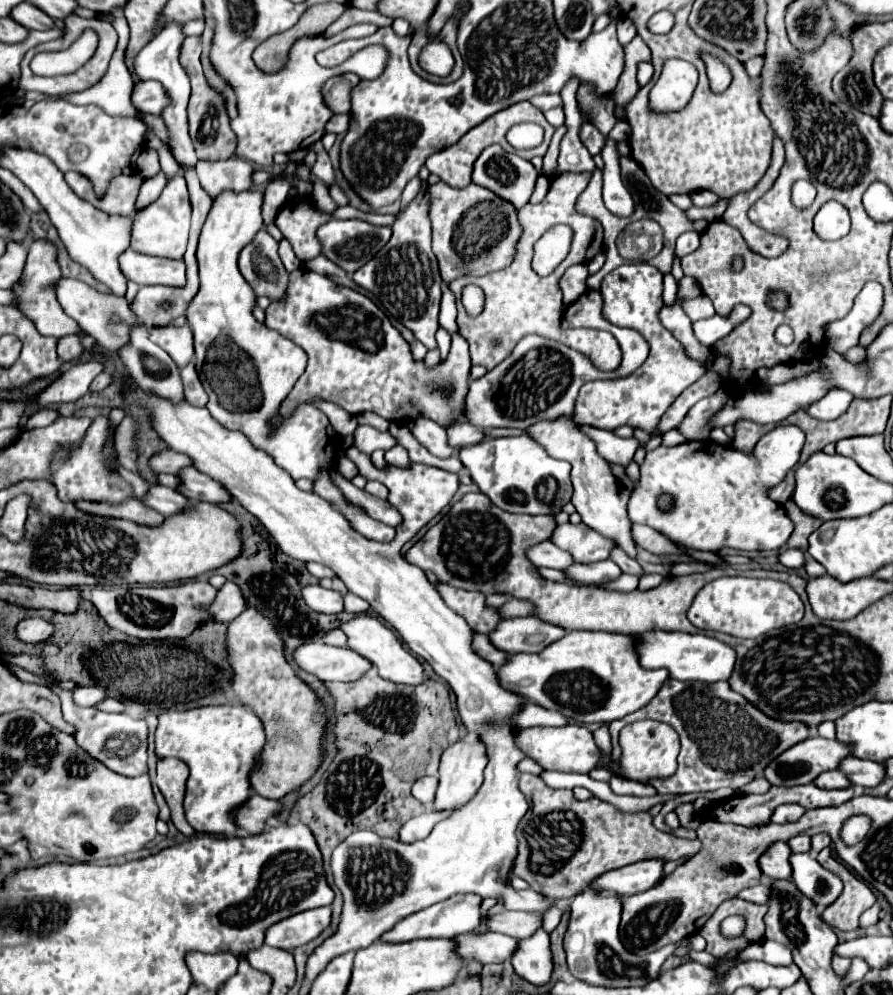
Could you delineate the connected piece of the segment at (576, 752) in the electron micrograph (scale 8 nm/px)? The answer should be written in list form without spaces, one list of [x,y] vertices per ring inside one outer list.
[[[568,723],[564,727],[528,727],[528,729],[520,729],[516,735],[516,747],[530,759],[534,759],[542,769],[550,769],[550,771],[572,771],[572,773],[590,773],[590,769],[594,765],[598,765],[600,761],[608,763],[616,773],[616,765],[612,763],[612,759],[602,759],[600,749],[594,743],[592,733],[578,723]]]

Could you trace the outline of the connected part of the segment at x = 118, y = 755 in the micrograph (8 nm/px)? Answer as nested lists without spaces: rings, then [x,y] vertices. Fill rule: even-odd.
[[[64,691],[64,703],[62,713],[68,723],[74,725],[74,739],[78,741],[78,747],[96,761],[102,761],[110,771],[124,775],[124,777],[140,777],[142,773],[148,773],[146,767],[146,739],[148,739],[148,727],[146,721],[134,719],[126,713],[104,713],[96,707],[78,707],[72,703],[70,693]]]

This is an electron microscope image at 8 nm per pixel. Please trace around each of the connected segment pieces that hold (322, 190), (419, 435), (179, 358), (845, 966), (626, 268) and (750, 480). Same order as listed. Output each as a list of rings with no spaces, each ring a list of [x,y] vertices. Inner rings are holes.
[[[316,183],[314,191],[312,191],[312,201],[314,201],[314,205],[316,205],[320,211],[324,211],[324,213],[332,213],[332,211],[336,209],[336,203],[334,203],[334,201],[330,199],[330,195],[328,195],[328,187],[322,185],[322,183]]]
[[[420,417],[420,419],[412,421],[412,423],[410,423],[410,431],[412,431],[412,435],[414,435],[432,455],[436,455],[436,457],[440,457],[440,459],[448,459],[448,457],[460,453],[460,449],[462,449],[462,445],[460,445],[460,447],[452,447],[452,445],[448,443],[448,433],[446,433],[446,429],[440,427],[440,425],[436,425],[436,423],[430,421],[430,419]]]
[[[188,325],[184,327],[154,327],[150,331],[150,341],[162,347],[178,367],[186,367],[194,357],[192,347],[192,331]]]
[[[834,957],[832,959],[832,969],[834,969],[834,973],[838,975],[838,977],[844,977],[846,973],[848,973],[848,969],[850,969],[850,959],[846,959],[846,957]]]
[[[648,263],[622,265],[602,279],[600,293],[604,301],[602,315],[606,315],[606,319],[618,327],[640,331],[642,337],[650,343],[652,353],[642,363],[642,367],[638,367],[628,377],[586,383],[576,399],[574,423],[608,431],[620,425],[630,425],[654,435],[664,411],[686,387],[696,383],[706,373],[706,367],[700,361],[690,359],[682,343],[658,321],[658,311],[662,307],[662,273],[658,273],[658,269]]]
[[[778,425],[758,441],[750,455],[710,439],[648,451],[640,465],[640,483],[628,501],[628,515],[632,523],[648,525],[690,549],[778,549],[788,541],[794,525],[782,505],[766,497],[766,491],[798,463],[802,445],[804,433],[798,427]],[[662,495],[672,497],[670,509],[658,507]]]

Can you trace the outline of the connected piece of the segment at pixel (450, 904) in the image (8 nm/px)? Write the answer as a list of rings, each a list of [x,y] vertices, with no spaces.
[[[454,895],[442,903],[436,903],[428,909],[422,909],[414,915],[408,915],[406,919],[402,919],[398,925],[394,925],[390,931],[386,931],[380,941],[386,943],[406,943],[406,941],[414,941],[414,939],[436,939],[436,937],[446,937],[452,939],[460,933],[468,933],[474,931],[480,923],[480,897],[476,895]]]

